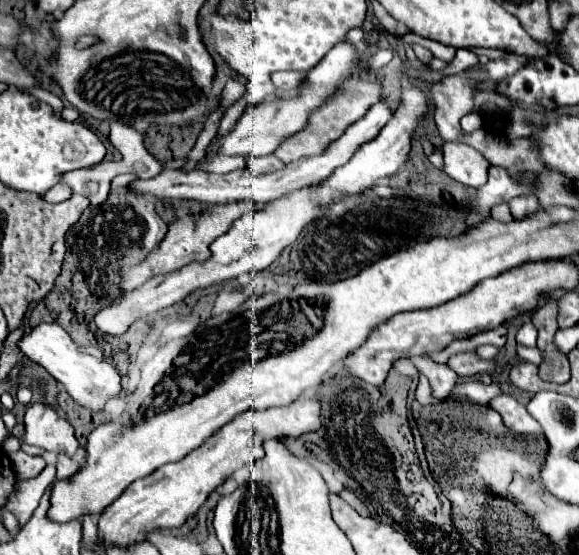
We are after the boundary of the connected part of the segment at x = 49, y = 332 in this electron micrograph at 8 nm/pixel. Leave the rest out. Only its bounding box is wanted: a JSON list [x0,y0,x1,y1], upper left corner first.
[19,324,121,412]

